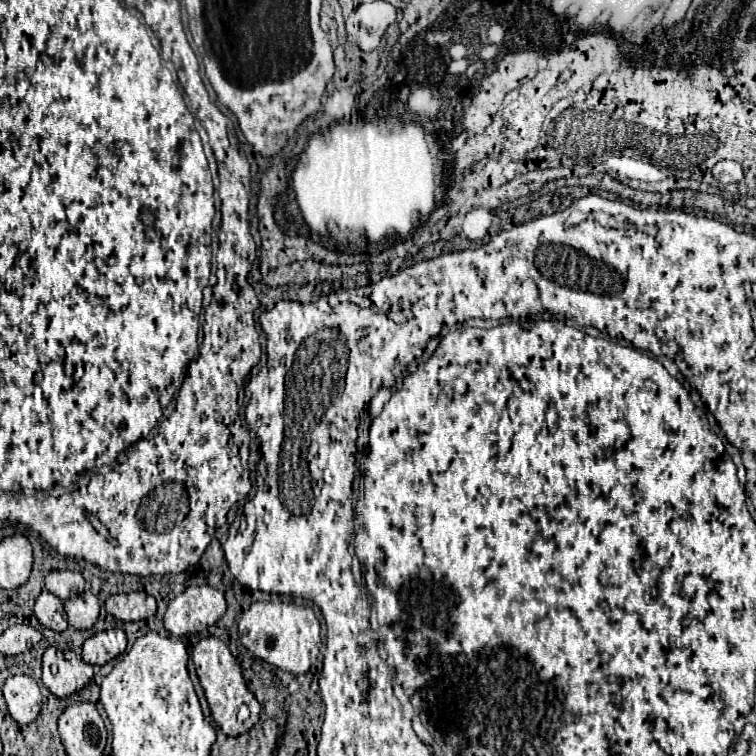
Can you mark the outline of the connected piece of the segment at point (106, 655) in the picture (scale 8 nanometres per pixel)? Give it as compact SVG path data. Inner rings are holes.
M110 628L92 634L88 640L84 640L82 646L82 658L88 664L102 666L108 660L116 658L126 648L126 634L122 628Z

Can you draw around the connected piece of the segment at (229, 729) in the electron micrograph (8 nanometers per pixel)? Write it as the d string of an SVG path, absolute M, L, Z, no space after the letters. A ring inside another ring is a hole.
M208 636L202 638L194 650L192 650L192 660L200 678L200 684L206 692L206 700L208 706L212 710L212 718L216 720L216 724L220 726L220 730L226 736L240 736L244 732L248 732L256 722L258 722L258 714L260 714L260 704L254 698L254 694L248 690L246 680L242 676L242 668L238 664L238 660L232 656L230 648L216 636ZM246 704L250 708L250 718L248 722L238 722L238 706Z

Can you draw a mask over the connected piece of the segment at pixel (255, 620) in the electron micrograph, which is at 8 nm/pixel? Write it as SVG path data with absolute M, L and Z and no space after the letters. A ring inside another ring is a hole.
M268 600L268 602L254 602L238 622L240 640L252 656L274 664L290 674L304 674L316 662L320 654L320 622L314 616L312 608L296 606L294 602L282 600Z

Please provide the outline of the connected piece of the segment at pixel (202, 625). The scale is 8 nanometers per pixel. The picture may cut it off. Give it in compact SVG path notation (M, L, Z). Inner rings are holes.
M188 586L164 614L164 628L172 636L206 632L226 612L224 594L210 586Z

